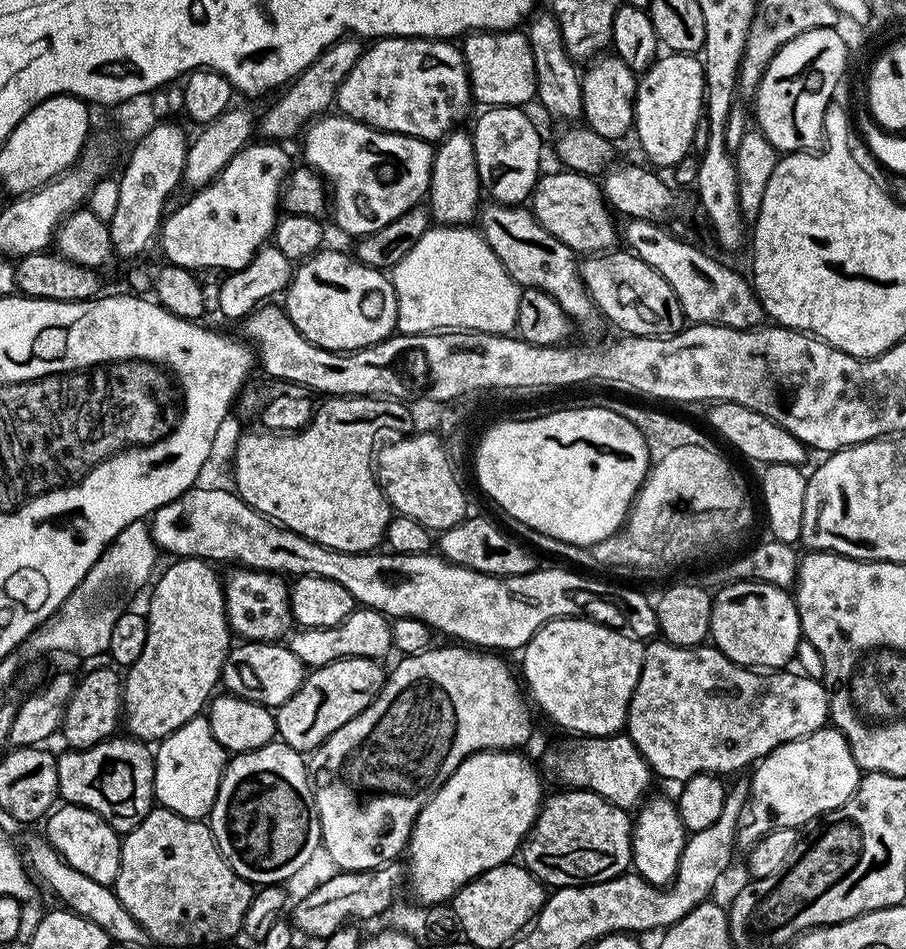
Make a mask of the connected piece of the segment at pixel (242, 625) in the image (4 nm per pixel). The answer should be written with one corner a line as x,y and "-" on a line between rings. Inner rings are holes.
241,567
229,580
227,577
223,585
228,626
235,635
237,632
248,642
280,642
293,631
292,608
288,604
290,588
283,575

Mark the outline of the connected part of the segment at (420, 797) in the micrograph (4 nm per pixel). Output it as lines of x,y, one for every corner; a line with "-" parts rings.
429,646
418,654
397,659
396,669
393,672
391,669
390,675
384,681
384,688
376,695
374,702
370,702
370,706
362,710
362,714
350,718
346,726
338,726
338,730
334,730
334,734
330,734
330,738
326,738
326,742
319,744
307,757
308,775
312,782
312,793
316,799
316,812
320,816
320,843
330,852
337,869
341,872
365,872
371,868
383,868
385,864
393,863
399,857
396,855
399,852
401,855
407,849
408,839
412,836
412,827
422,806
426,806
428,799
444,785
446,778
450,778
450,774
454,774
454,770
458,770
463,760
473,756
475,752
523,749
523,744
532,736
533,709
522,691
517,673
515,676
508,669
507,662
499,660
496,657
499,655
491,651
473,650
468,646
452,647
456,648

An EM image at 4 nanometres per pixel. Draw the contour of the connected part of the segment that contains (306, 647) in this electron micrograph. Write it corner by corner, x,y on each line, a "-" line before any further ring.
358,606
338,626
326,626
325,628
301,628
287,637
286,646
309,669
321,668
330,662
338,662
342,658
370,658
380,660
387,652
393,651
392,625
389,617
383,612
373,608

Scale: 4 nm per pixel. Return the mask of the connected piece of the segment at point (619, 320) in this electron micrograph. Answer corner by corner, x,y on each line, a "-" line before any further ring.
609,250
603,254
592,254
585,259
588,261
580,264
580,277
584,280
588,297
592,299
595,311
599,315
601,312
614,327
621,328
619,330
621,333
630,336
672,336
675,332
679,332
686,324
684,311
674,290
670,290
666,278
662,278
658,270
646,266
642,258
633,256
631,251
620,251

